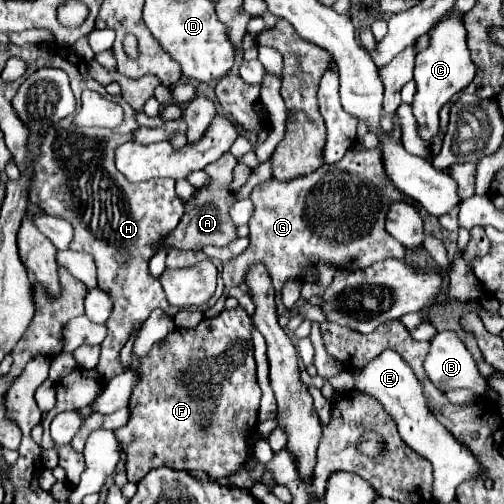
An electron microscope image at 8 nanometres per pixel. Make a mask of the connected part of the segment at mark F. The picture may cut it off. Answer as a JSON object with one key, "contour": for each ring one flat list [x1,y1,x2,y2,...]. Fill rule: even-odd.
{"contour":[[236,306,232,310,224,310,220,312,216,318,206,318,202,320,196,328,188,330,188,328,176,328,174,332,170,332,164,340,152,344,152,348,148,350,146,358,138,358,132,352,132,360,130,360,130,368,138,374,138,384,132,388,132,396,130,396,130,420,126,426,118,428,114,434,122,446,122,452,126,454,126,474,130,482,138,482,140,478,144,478,152,468,158,466,170,466,176,470,188,470,188,472,204,472,210,480,218,480,224,476,232,476,244,462,246,462,246,446,248,446,248,436,254,430,256,422,258,422,258,404,260,404,260,386,256,382,256,362,254,362,254,348,252,348,252,318,246,314,246,310,242,306]]}

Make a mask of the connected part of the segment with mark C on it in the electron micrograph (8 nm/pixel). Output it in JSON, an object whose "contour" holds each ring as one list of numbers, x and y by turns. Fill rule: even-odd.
{"contour":[[448,18,440,22,432,32,430,32,430,46,416,54,416,66,414,66,414,82,418,86,414,102,412,102,412,114,416,118,418,134,426,144,428,150,428,160,434,158,432,154,432,144,436,136,440,134,440,120,438,120,438,110,458,92,462,92,470,80,474,78,476,70,472,66,468,46,466,46,466,28,464,22,458,18]]}

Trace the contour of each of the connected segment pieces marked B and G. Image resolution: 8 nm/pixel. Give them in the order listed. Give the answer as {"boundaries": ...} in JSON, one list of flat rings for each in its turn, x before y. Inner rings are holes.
{"boundaries":[[[448,330,434,336,430,352,424,360,424,370,428,380,440,392,450,392,458,388,470,388,478,394,486,392,488,382,476,368,476,360,462,342,448,342]],[[358,144,344,154,344,158,336,164,324,164,316,172,294,178,290,182,280,182,280,180,266,180,260,186,256,186,250,194,250,200,254,204,254,214,250,218,250,230,252,230,252,242,250,248,245,250,234,260,223,264,222,278,226,288,240,286,244,281,246,272,250,269,252,262,262,262,274,282,276,288,276,300,280,308,280,292,286,280,290,278,300,278,302,268,314,266,320,260,338,266,338,268,348,268,348,270,364,270,372,266,374,262,386,260,386,258,404,258,404,246,396,242,386,230,384,230,384,220,388,212,388,202,394,200,404,200,400,198,400,190,392,184,392,180,384,174,384,164,380,158,380,150,364,150,360,148,358,154]]]}

